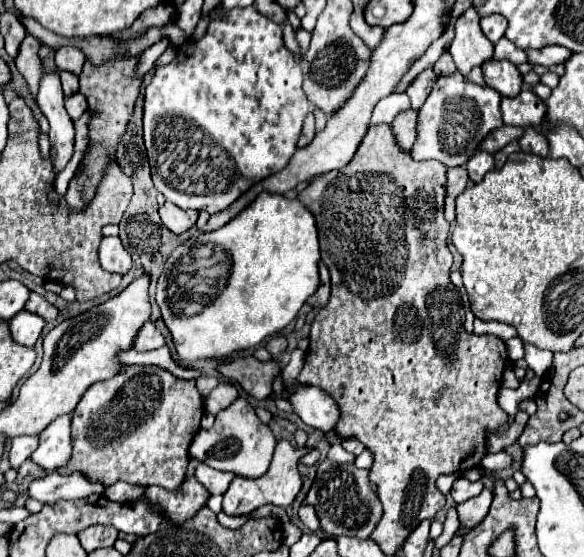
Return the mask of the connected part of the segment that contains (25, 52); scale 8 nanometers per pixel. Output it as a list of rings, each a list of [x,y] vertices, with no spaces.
[[[28,35],[22,45],[20,45],[20,53],[16,57],[16,67],[18,71],[24,75],[24,79],[28,81],[30,85],[30,91],[36,95],[38,91],[38,81],[42,79],[42,73],[44,73],[44,63],[38,55],[40,51],[40,41],[32,35]]]

